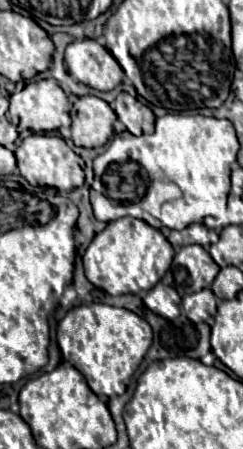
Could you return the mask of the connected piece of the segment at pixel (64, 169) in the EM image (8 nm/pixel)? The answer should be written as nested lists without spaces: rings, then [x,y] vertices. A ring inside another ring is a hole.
[[[30,135],[16,147],[16,161],[20,175],[34,187],[56,187],[58,191],[72,191],[84,185],[84,171],[78,165],[78,155],[58,135]]]

